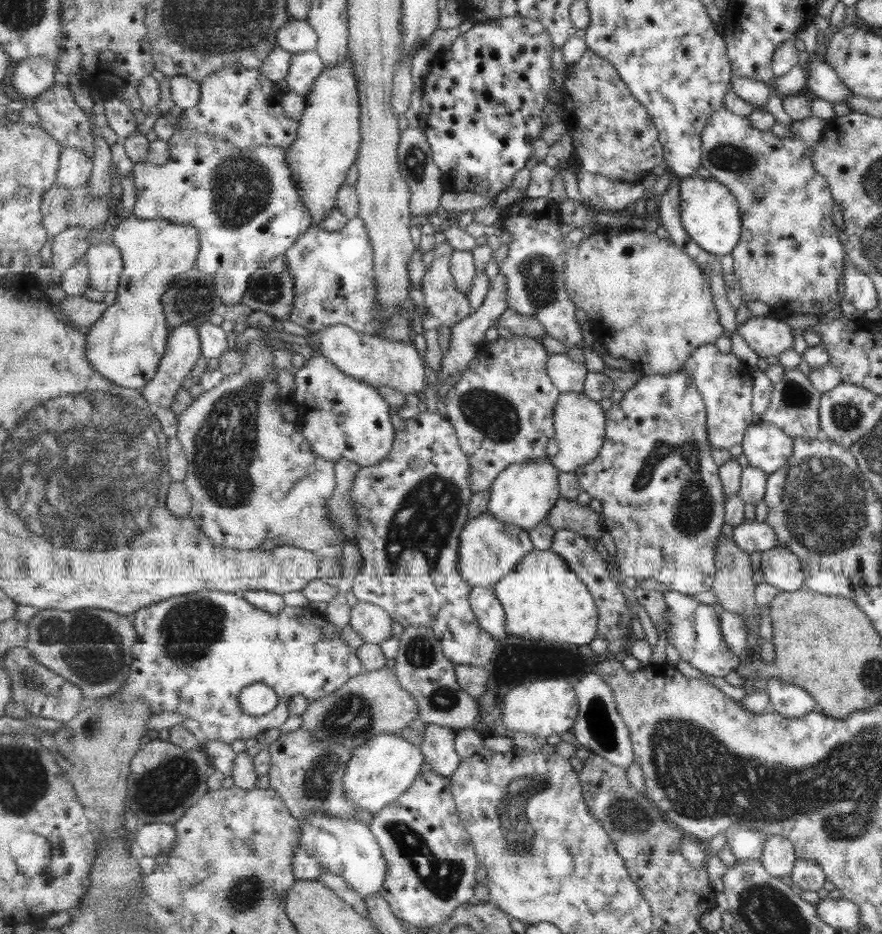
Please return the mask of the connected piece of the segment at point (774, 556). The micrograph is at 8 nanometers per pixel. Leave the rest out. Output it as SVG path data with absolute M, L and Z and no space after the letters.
M776 545L760 552L763 582L779 591L793 592L803 588L803 575L798 558L786 548Z

